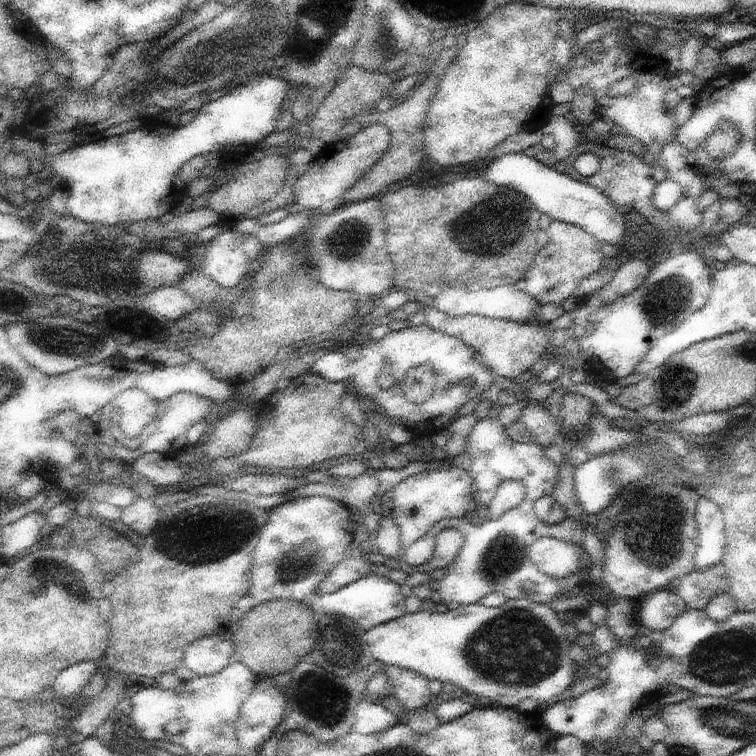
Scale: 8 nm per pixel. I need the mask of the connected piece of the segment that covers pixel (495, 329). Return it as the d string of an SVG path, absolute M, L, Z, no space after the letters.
M425 306L426 324L429 324L436 332L444 332L450 336L460 338L470 348L483 356L484 363L493 375L504 376L510 380L518 381L522 372L531 369L540 359L542 354L550 350L550 331L532 322L516 322L508 319L497 319L484 315L450 316L438 308Z

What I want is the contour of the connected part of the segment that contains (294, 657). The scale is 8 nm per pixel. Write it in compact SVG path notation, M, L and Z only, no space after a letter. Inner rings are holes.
M272 600L242 616L240 627L233 634L235 651L240 660L258 678L271 679L278 674L288 673L308 655L318 638L319 621L310 605L298 600Z

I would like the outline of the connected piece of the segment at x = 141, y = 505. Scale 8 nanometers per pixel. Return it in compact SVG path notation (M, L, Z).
M136 496L134 502L122 508L120 522L140 537L146 538L160 522L160 509L156 507L154 498Z

